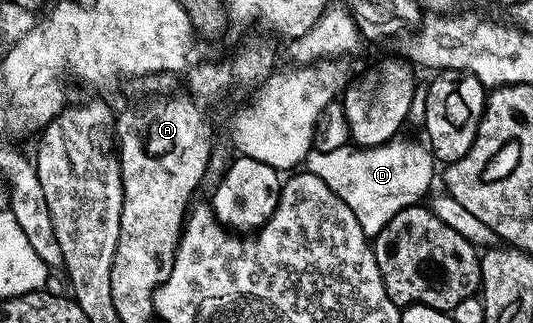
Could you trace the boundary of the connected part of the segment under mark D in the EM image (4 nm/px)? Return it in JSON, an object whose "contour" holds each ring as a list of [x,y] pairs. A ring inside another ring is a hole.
{"contour":[[[402,138],[374,147],[344,146],[326,152],[314,147],[306,155],[305,170],[320,177],[352,209],[367,238],[377,236],[396,213],[421,202],[434,179],[438,165],[429,148],[423,142]]]}

